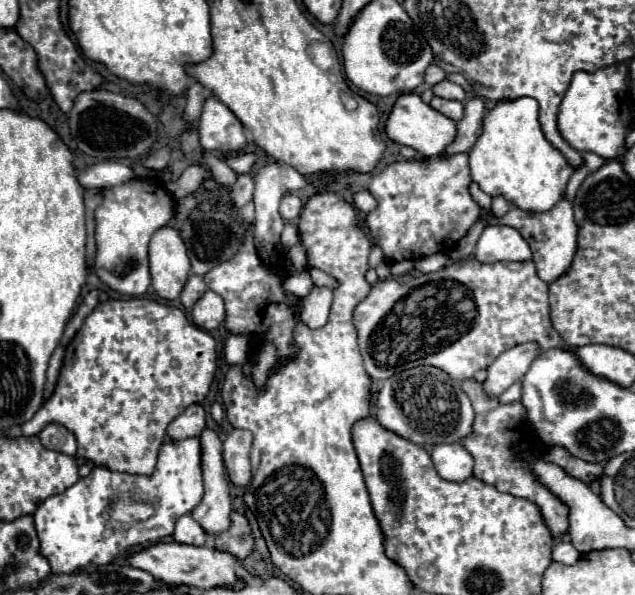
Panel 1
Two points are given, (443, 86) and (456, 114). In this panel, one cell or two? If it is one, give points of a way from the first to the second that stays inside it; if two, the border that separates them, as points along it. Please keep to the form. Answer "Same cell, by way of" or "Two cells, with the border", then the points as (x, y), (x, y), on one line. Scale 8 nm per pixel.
Two cells, with the border (434, 96), (442, 97), (445, 99), (464, 101)

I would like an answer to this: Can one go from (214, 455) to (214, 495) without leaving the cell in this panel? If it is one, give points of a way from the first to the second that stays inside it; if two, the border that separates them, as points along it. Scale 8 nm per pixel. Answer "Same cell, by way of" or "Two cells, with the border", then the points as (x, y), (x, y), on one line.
Same cell, by way of (215, 475)

